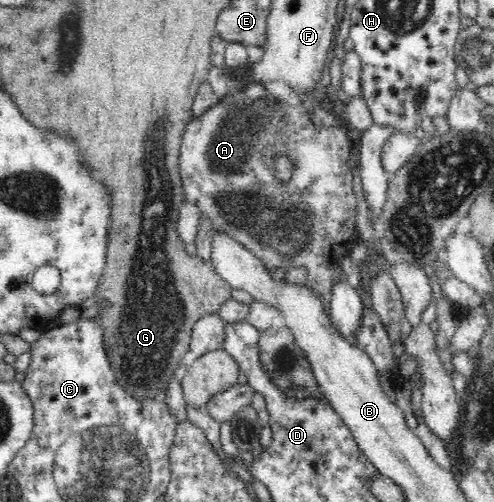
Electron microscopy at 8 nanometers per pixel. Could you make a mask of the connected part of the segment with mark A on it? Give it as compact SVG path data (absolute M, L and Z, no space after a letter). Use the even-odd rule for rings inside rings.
M245 88L241 90L235 89L228 96L223 96L221 100L216 100L213 106L209 110L205 110L199 117L193 117L184 130L178 161L180 162L180 177L184 186L185 200L195 205L202 213L211 218L217 230L227 233L246 249L249 249L268 269L283 268L286 272L296 266L305 267L308 282L306 288L317 292L319 297L323 299L325 311L329 311L333 286L337 286L337 282L341 281L342 277L341 273L337 272L335 268L338 266L339 261L347 257L351 249L361 241L355 229L357 202L355 201L355 193L353 193L353 175L351 175L351 170L347 166L349 156L352 155L352 136L348 127L341 127L340 125L333 125L330 128L325 126L317 128L311 117L309 117L309 112L302 104L291 106L272 95L250 100L245 96ZM283 154L292 158L291 161L293 161L293 178L289 178L289 182L281 182L274 175L275 156Z

